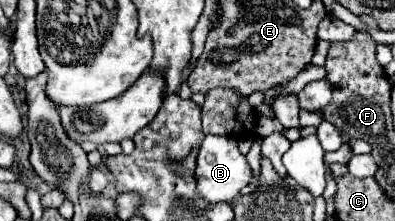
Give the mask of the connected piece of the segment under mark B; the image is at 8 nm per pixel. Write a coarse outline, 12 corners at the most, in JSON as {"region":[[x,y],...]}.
{"region":[[205,136],[197,190],[231,202],[253,180],[237,140]]}

